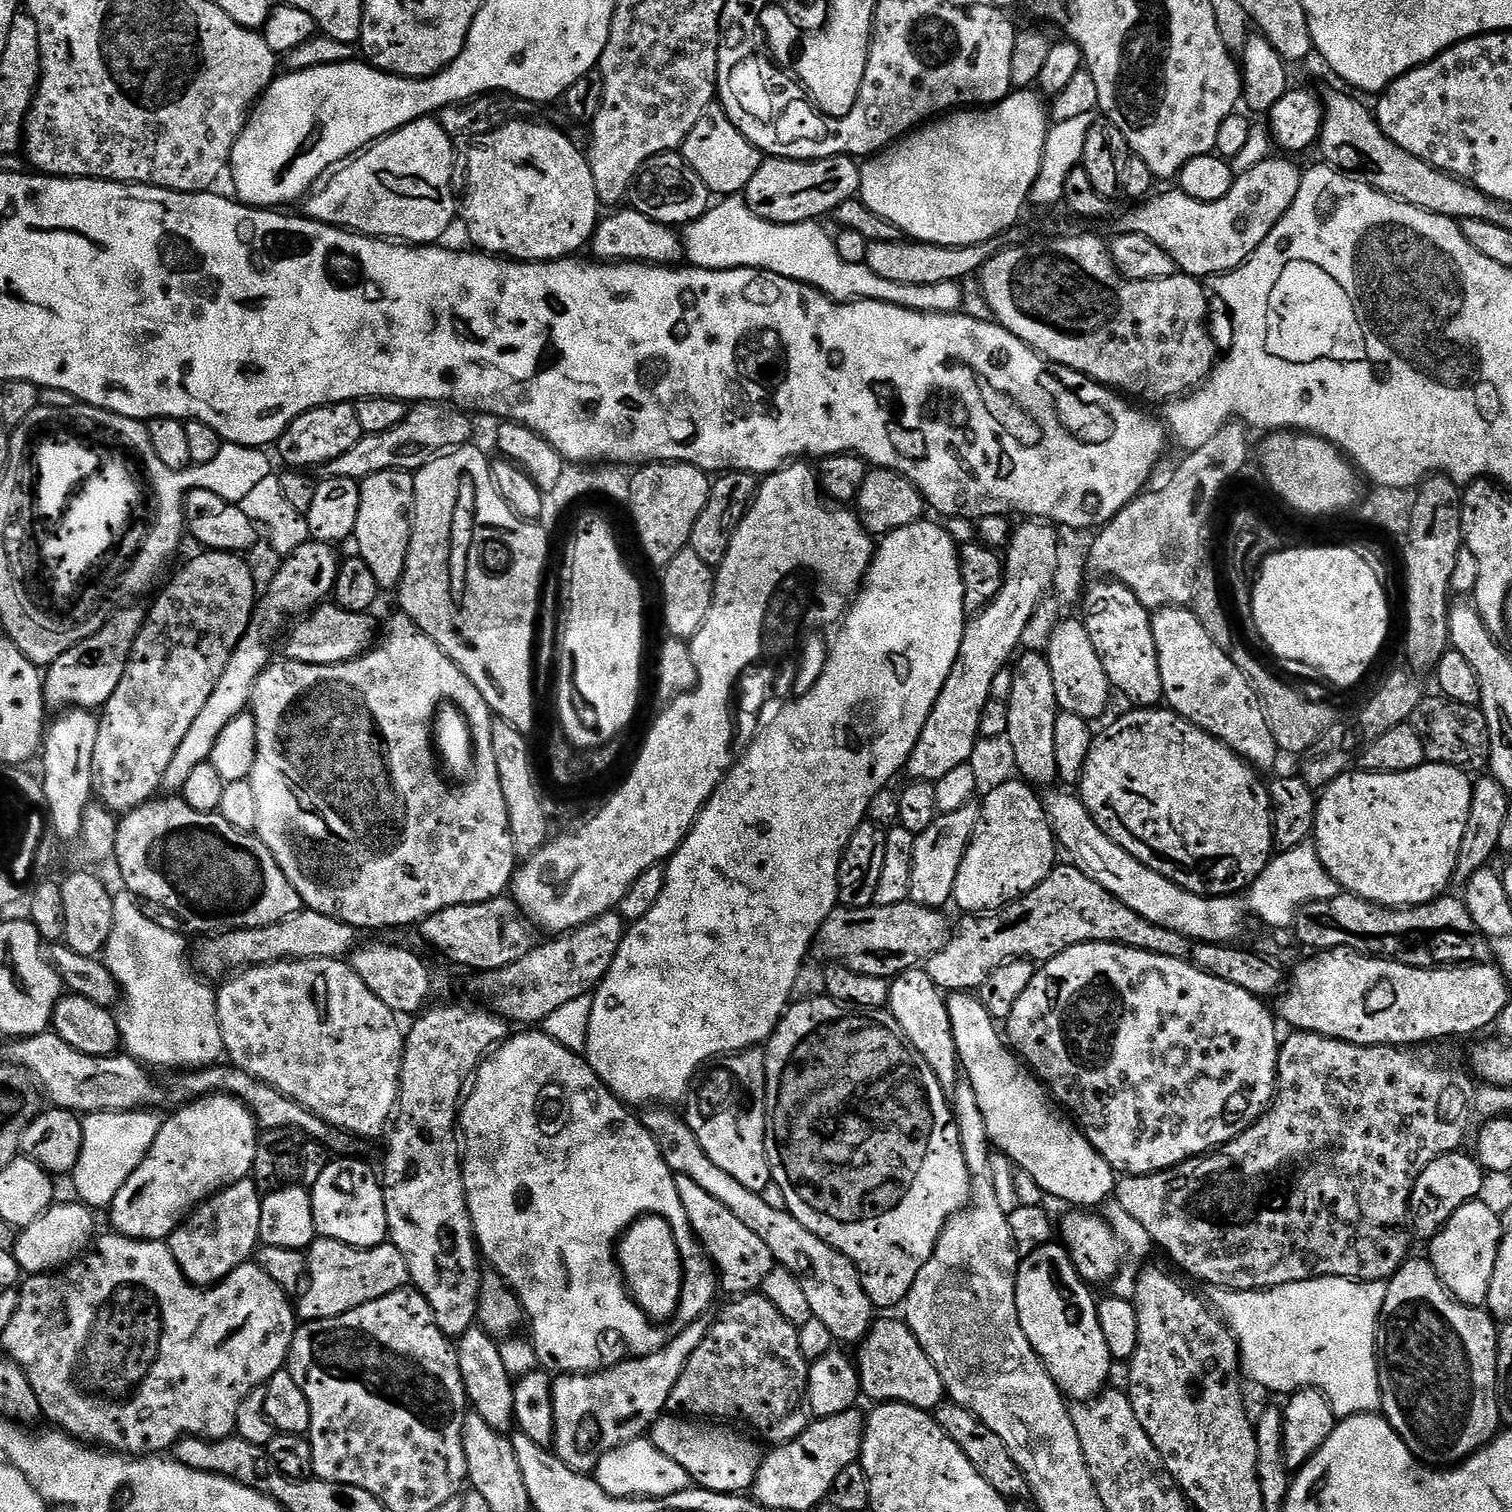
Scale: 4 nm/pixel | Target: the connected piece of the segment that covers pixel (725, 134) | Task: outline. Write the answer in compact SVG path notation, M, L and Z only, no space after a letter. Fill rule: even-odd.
M716 102L707 108L702 118L698 118L698 126L690 130L682 145L682 155L694 170L694 174L698 174L702 182L706 182L709 193L716 195L717 192L717 197L720 198L743 193L750 178L758 174L758 166L762 159L760 149L744 137L742 130L738 130L738 126L730 122L728 115Z

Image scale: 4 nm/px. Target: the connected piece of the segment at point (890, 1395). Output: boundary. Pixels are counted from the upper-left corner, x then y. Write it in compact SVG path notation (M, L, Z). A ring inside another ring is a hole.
M877 1319L860 1341L858 1351L860 1353L855 1353L854 1359L860 1371L860 1391L872 1402L909 1404L925 1410L935 1410L945 1403L942 1374L934 1370L934 1362L930 1362L926 1350L922 1350L918 1338L914 1338L903 1319Z

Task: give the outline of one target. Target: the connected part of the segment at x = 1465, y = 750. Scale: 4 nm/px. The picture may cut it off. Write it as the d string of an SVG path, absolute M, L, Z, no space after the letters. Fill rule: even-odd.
M1428 694L1414 710L1410 723L1416 729L1418 738L1422 738L1425 761L1463 768L1472 774L1488 768L1490 730L1486 726L1484 713L1477 705L1454 702L1439 694Z

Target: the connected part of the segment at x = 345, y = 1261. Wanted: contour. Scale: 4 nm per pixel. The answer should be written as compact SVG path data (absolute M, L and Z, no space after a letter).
M317 1238L312 1241L306 1255L306 1283L298 1296L298 1316L304 1322L338 1318L338 1314L346 1314L358 1306L366 1306L366 1302L386 1298L386 1294L394 1294L410 1284L408 1260L391 1242L373 1248L355 1248Z

